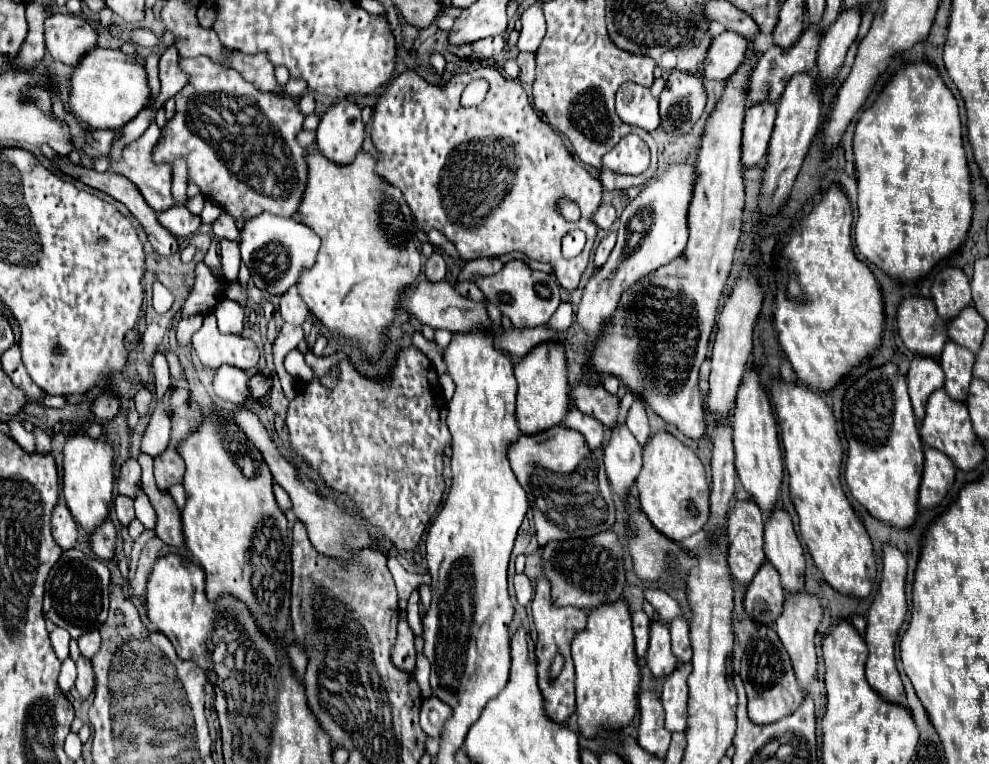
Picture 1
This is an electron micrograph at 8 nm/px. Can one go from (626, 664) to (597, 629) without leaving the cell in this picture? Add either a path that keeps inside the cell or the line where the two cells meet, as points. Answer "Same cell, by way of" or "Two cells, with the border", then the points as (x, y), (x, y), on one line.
Same cell, by way of (617, 661), (597, 650)

